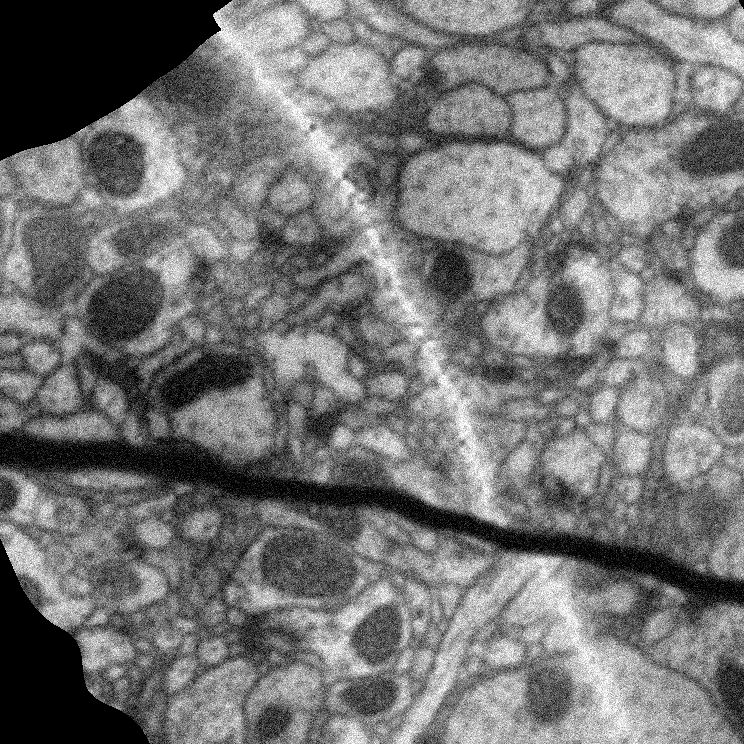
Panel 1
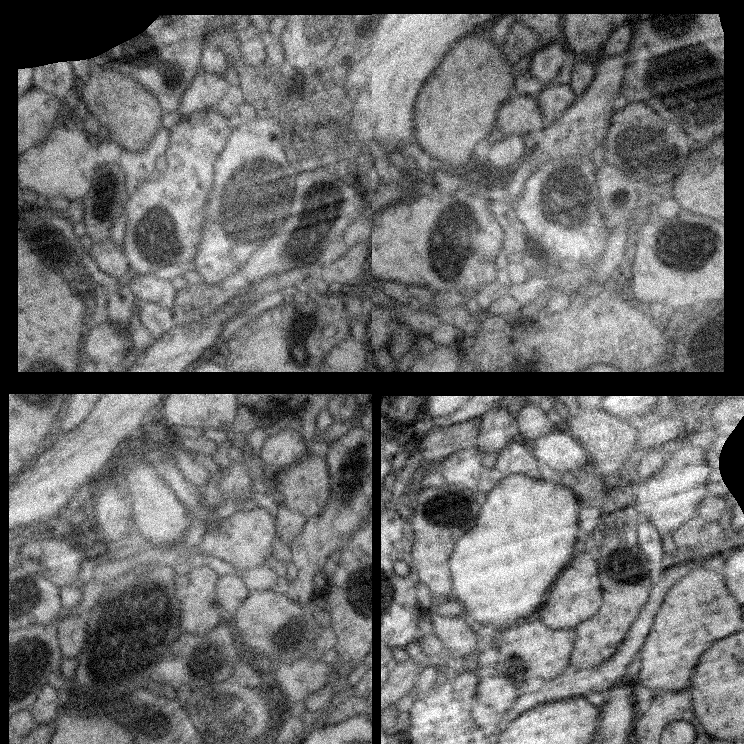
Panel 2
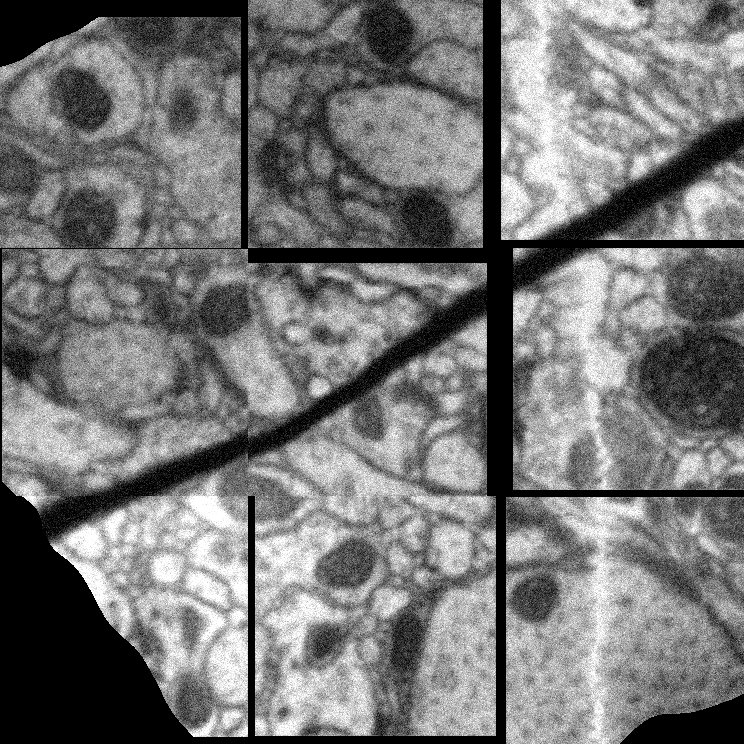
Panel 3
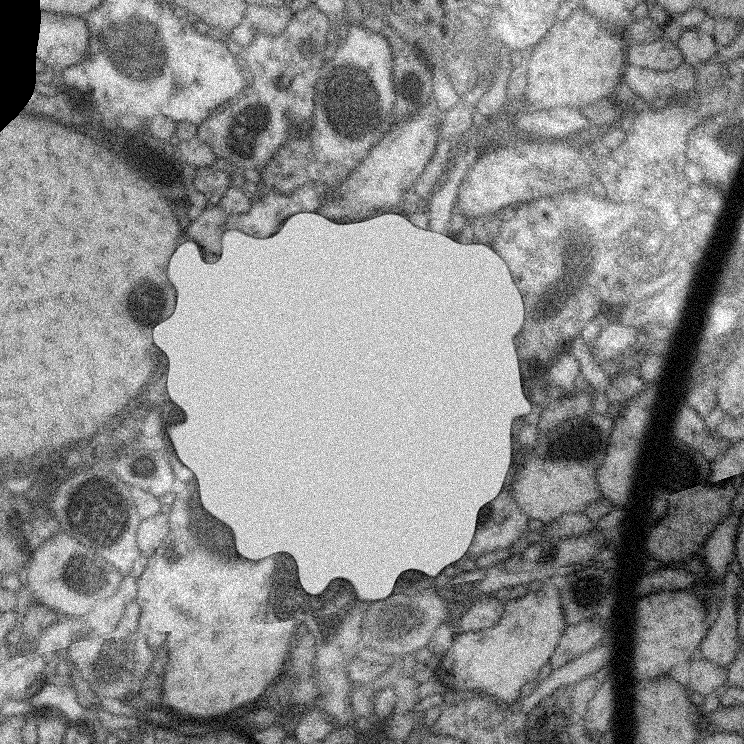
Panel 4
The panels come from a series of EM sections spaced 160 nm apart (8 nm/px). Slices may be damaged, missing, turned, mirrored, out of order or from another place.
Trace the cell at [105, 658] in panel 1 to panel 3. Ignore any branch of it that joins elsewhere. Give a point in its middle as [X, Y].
[82, 538]

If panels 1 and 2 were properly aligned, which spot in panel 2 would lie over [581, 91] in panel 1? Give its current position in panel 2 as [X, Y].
[548, 697]

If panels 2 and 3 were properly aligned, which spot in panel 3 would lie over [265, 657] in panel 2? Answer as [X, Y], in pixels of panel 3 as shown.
[661, 234]

